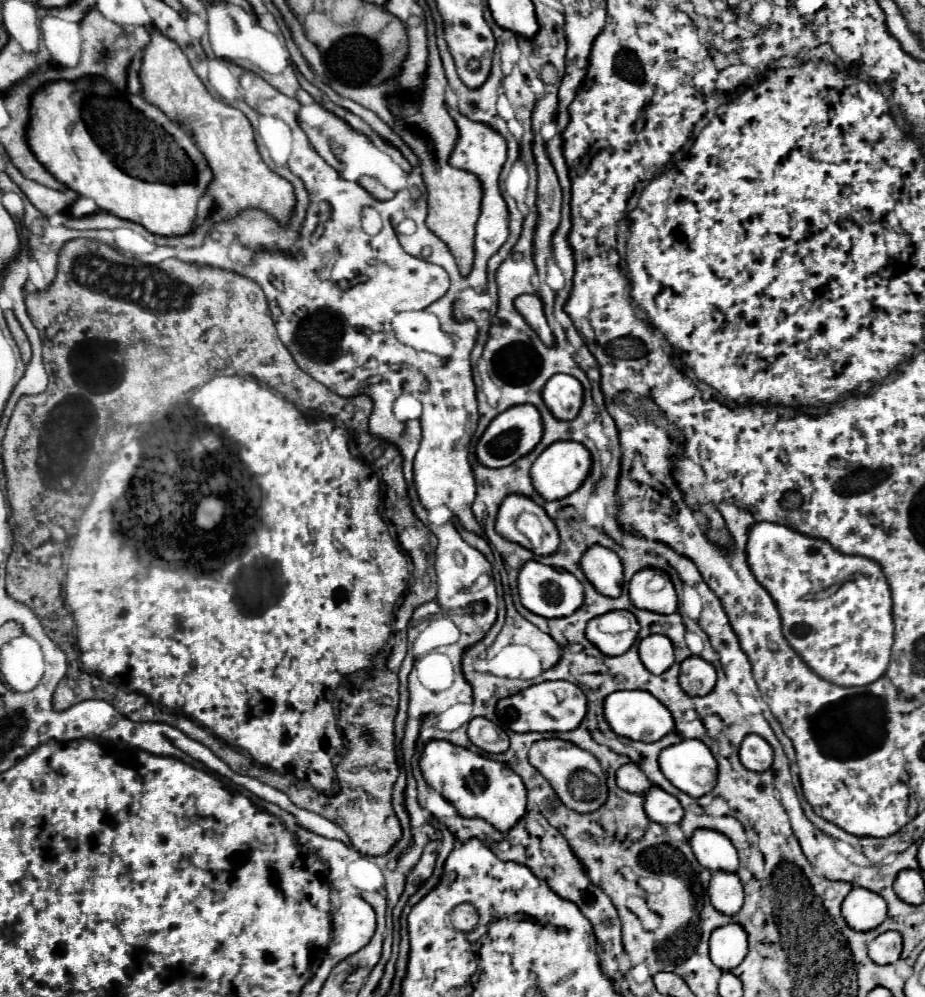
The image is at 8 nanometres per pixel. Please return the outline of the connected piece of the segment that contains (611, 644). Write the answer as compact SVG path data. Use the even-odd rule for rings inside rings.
M621 612L627 620L629 620L629 630L625 632L619 632L619 634L607 634L607 632L601 632L599 630L599 618L593 618L589 624L587 624L587 630L585 630L585 636L589 642L593 642L601 654L605 656L621 656L625 654L631 644L635 642L637 634L639 634L639 624L635 620L635 616L631 612Z

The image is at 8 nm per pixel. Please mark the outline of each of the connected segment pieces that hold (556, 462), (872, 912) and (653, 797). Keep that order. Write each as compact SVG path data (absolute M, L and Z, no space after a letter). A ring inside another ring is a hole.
M553 442L549 448L545 448L531 468L531 480L533 488L545 498L545 500L561 500L575 492L581 482L587 478L591 470L591 454L583 444L577 442Z
M855 886L841 904L841 916L845 918L849 928L867 932L877 928L887 918L887 904L879 894Z
M651 786L649 792L645 794L645 812L653 822L661 826L679 824L683 818L683 808L679 800L661 790L659 786Z

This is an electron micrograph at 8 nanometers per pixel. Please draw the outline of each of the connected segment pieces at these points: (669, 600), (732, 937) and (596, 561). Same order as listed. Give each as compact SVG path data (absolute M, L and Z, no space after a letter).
M641 570L631 578L629 598L635 608L657 612L657 614L673 614L677 610L677 594L673 584L667 580L661 590L651 590L649 582L653 580L655 570Z
M739 924L713 930L709 938L709 958L721 970L733 970L747 954L747 934Z
M597 544L587 548L581 556L581 570L603 596L617 598L621 594L623 566L613 550Z

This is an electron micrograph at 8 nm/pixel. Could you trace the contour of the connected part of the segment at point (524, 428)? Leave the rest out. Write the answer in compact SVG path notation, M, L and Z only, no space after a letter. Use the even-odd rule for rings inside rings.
M531 404L511 406L489 422L487 430L483 432L483 436L479 438L479 442L475 446L475 454L483 466L503 468L503 466L513 464L527 452L531 452L535 448L535 444L541 440L541 436L543 436L543 424L541 424L541 416L539 416L537 408Z

